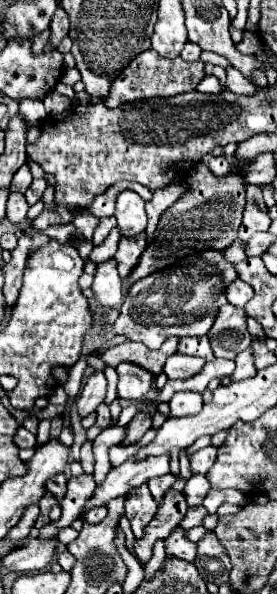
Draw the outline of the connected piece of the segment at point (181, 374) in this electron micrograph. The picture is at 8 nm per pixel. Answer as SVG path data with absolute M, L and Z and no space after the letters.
M171 355L163 367L163 373L169 379L187 379L197 375L207 361L201 357L187 357L187 355Z

